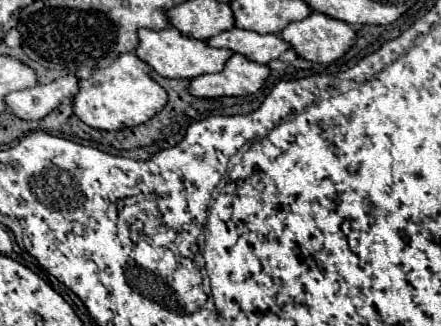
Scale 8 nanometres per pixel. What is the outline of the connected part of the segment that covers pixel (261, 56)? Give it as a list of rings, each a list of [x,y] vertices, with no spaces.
[[[232,27],[230,31],[224,31],[220,35],[214,35],[206,43],[216,49],[230,49],[262,65],[266,65],[272,59],[278,59],[280,53],[290,47],[278,35],[260,35],[260,33],[238,29],[238,27]]]

